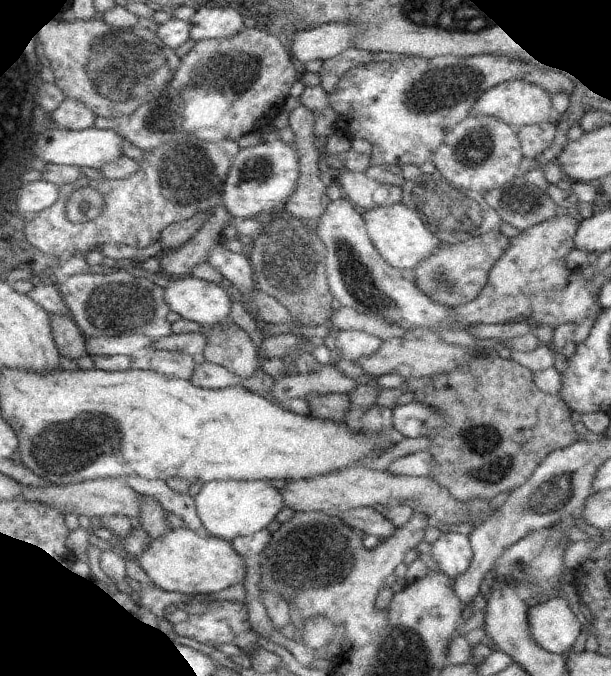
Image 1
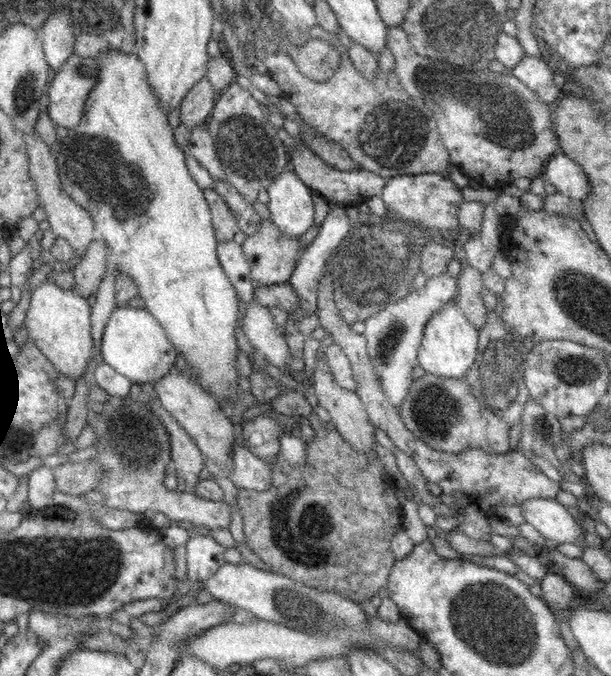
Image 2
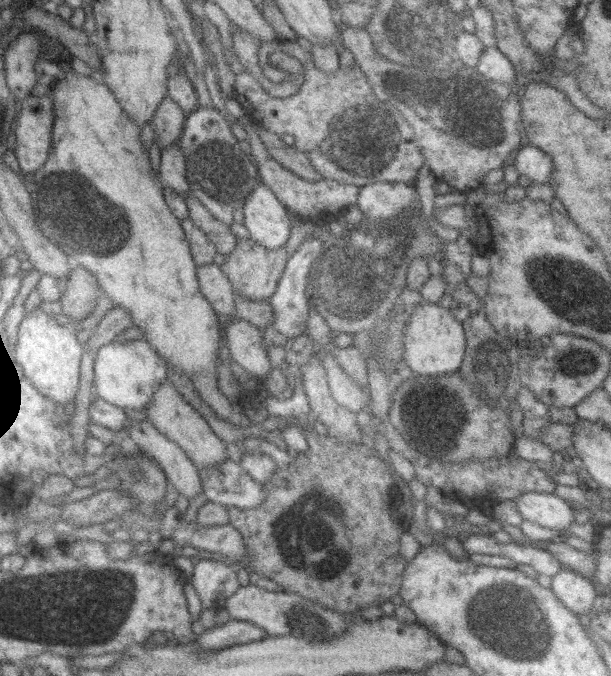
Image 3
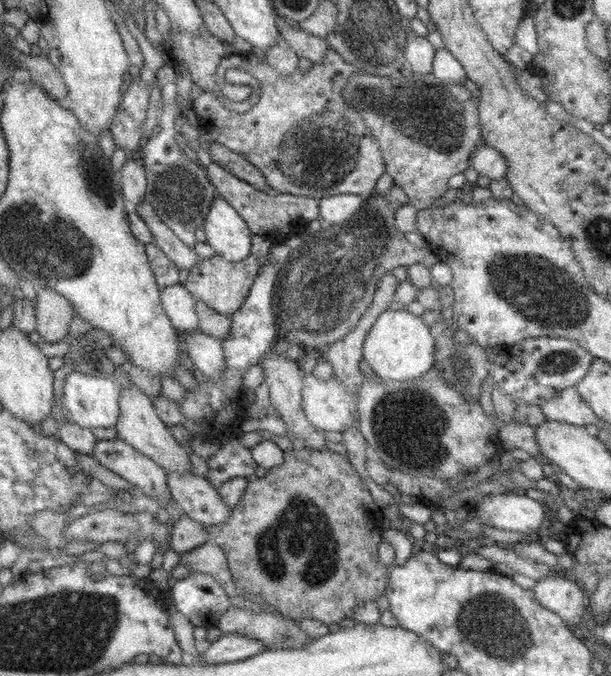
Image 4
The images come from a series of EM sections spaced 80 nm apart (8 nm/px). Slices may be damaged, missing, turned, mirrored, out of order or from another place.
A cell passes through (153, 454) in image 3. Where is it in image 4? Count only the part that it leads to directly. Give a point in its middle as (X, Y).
(115, 455)

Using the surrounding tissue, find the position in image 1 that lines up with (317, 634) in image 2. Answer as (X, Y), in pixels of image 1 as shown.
(575, 496)

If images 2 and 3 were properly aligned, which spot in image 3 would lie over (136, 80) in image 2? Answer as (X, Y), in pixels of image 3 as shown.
(105, 113)

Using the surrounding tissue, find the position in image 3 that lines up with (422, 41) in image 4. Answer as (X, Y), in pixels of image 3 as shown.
(466, 33)

